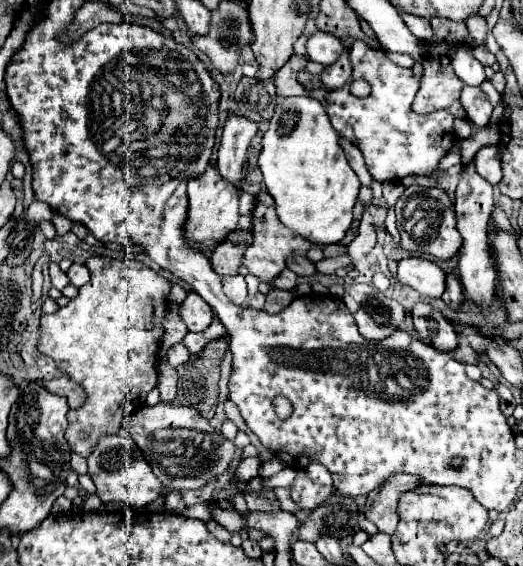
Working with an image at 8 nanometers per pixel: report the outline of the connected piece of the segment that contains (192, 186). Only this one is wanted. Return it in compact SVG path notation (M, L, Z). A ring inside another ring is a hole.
M208 165L208 169L198 179L188 181L188 201L188 239L196 241L200 249L208 253L220 239L226 239L226 235L236 229L240 219L240 189L226 181L216 165Z

